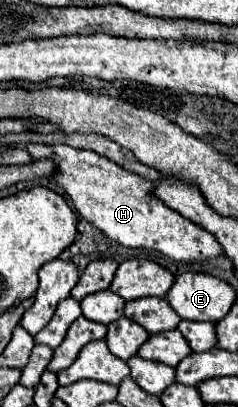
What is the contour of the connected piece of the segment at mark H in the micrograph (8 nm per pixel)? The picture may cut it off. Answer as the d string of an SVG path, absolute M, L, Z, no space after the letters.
M26 145L32 161L50 159L54 161L54 179L66 195L74 201L76 211L98 227L112 241L122 243L124 247L146 247L156 249L168 255L174 261L204 261L210 257L222 257L222 247L200 225L184 219L180 213L166 207L156 195L152 195L152 183L124 171L110 159L96 155L94 151L82 151L68 145Z

